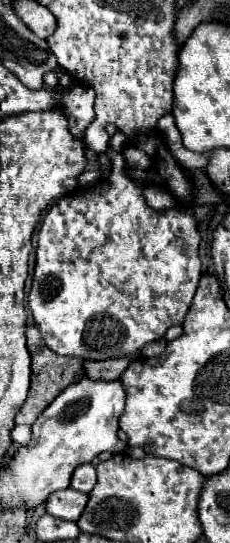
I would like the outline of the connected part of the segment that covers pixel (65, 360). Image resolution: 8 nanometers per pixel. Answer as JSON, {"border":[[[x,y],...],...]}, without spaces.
{"border":[[[36,325],[26,327],[26,339],[28,339],[28,351],[32,355],[32,385],[30,385],[28,399],[24,401],[22,409],[16,415],[18,425],[22,425],[22,423],[32,425],[38,419],[38,415],[58,397],[58,393],[62,389],[66,389],[70,383],[80,381],[84,375],[84,361],[78,357],[62,357],[62,355],[56,355],[54,351],[46,349],[46,343],[42,341],[42,335]]]}

